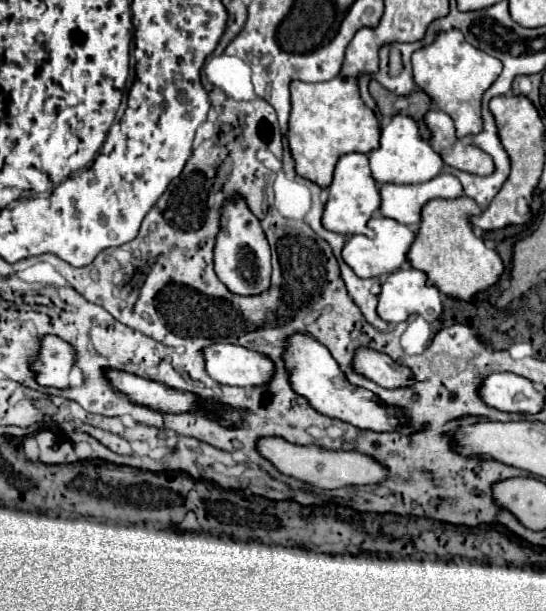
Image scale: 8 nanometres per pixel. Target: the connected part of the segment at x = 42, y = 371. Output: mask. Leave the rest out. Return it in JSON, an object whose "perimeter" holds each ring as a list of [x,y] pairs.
{"perimeter":[[[55,335],[43,337],[43,347],[39,359],[33,363],[33,371],[37,373],[37,383],[45,387],[67,387],[69,371],[75,361],[75,351],[69,343]]]}

